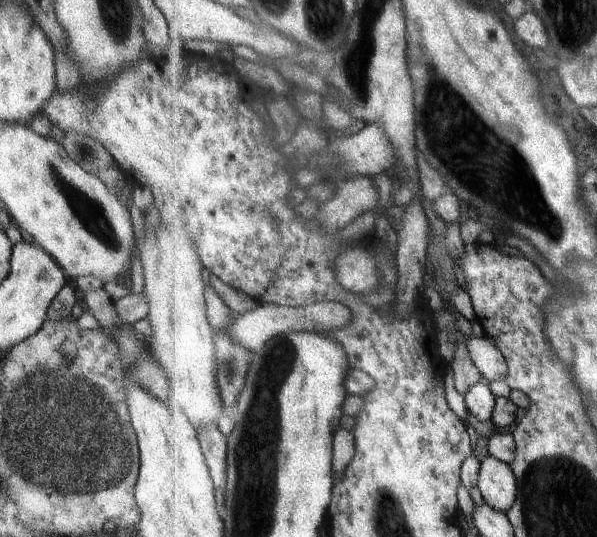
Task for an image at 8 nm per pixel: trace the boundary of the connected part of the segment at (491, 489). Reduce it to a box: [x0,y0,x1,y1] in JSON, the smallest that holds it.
[480,456,519,513]

